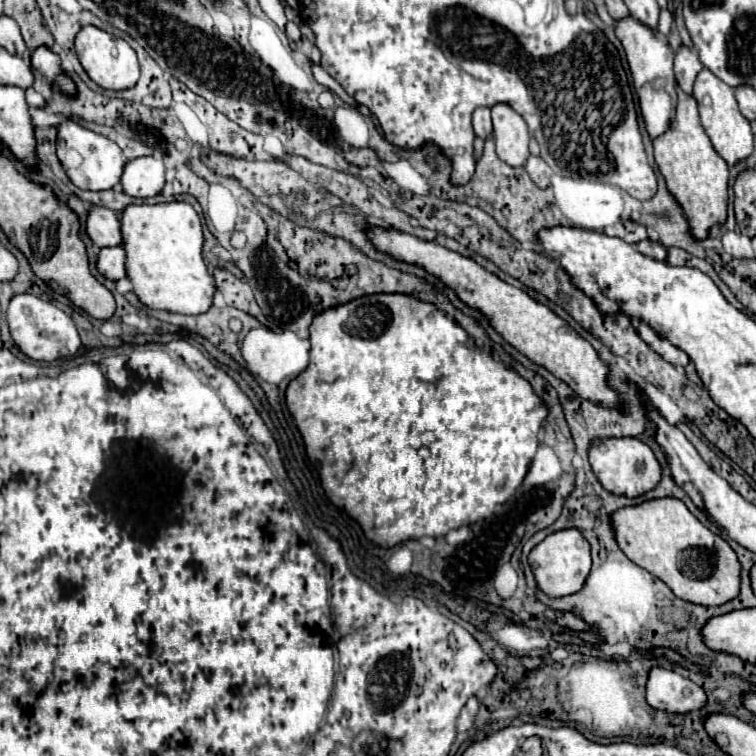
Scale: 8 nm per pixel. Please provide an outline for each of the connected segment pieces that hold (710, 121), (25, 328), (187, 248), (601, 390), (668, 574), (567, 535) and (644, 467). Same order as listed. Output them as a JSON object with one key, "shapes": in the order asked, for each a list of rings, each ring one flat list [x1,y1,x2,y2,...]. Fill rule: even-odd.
{"shapes":[[[703,69,697,75,693,97,695,97,697,105,699,105,701,127,705,129,707,137,711,139,711,145,717,151,717,155,723,157,729,167,733,167,735,163,747,159,751,155,751,151,753,151,753,143,755,141,753,141,753,133,751,133,749,121,741,115,741,111,737,107,733,89,727,83,723,83,721,79,717,79,709,69]],[[29,293,15,295,11,299,9,309,7,309,7,323,9,323,9,331,15,345,21,349,21,353,25,353,27,357,35,361,49,363,49,361,65,359,65,357,75,355,77,349,81,347,81,339,79,339,73,319,53,302,45,301]],[[157,203,157,205,127,205,121,211,121,231,123,231,123,249,127,253,125,267,127,279,133,285,133,293,149,309,163,309,183,315,201,315,205,313,215,295,215,279,209,273,209,267,203,261,203,233,197,211,189,203]],[[381,225,371,227,371,243,379,251,391,255,397,261,423,267,429,275,437,277,441,283,451,287,467,307,481,311,489,319,491,327,509,345,513,345,519,353,523,353,533,363,551,371,557,379,565,381,583,399,589,399,593,403,607,405,607,407,617,405,619,395,607,385,607,365,599,359,591,343,579,337,569,327,567,321,557,317,549,307,531,299,525,291,513,285,507,285,497,275,485,271,481,265,477,265,469,257,461,257,459,253,453,253,437,243,421,241,393,227,381,227]],[[673,497,649,499,611,513,611,527,621,551,637,565,669,585,683,601,723,605,739,595,739,561,719,535,711,533,683,501]],[[563,529,557,533,547,535,537,547,529,553,529,565,533,567,533,575,537,581,537,587,549,595,549,597,565,597,577,593,591,569,591,551,589,543,577,529]],[[615,437,615,439,593,439,589,447,589,463,599,483,615,493,625,497,637,497,657,487,661,481,661,465,657,463,653,451,635,437]]]}

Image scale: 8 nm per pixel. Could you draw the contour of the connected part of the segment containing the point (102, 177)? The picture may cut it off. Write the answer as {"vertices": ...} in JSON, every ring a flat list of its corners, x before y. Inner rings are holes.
{"vertices":[[63,119,57,125,57,157,71,183,77,185,79,189,91,189,91,191,113,189,119,183,123,167,127,163,117,143,81,127,73,119]]}

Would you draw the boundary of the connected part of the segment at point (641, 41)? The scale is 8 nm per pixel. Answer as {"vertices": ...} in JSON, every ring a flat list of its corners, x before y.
{"vertices":[[633,17,617,21,615,33,627,55,629,71,633,75,633,87,639,97,641,115,645,119,645,129,647,129,649,137,655,139,667,131,667,127,671,125,671,119,675,115,677,93,675,93,675,75,673,75,673,51,669,47,669,41,665,37,661,37,661,33,651,31,649,27,641,25]]}

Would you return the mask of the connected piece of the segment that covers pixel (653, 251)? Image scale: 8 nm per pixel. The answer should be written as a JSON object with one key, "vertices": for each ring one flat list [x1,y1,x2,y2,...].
{"vertices":[[649,239,639,241,639,243,637,243,637,249,639,249,643,255,647,255,647,257,651,257,651,259,655,259,655,261,665,261,665,257,667,257,667,249,665,249,661,243,655,243,655,241,649,241]]}

